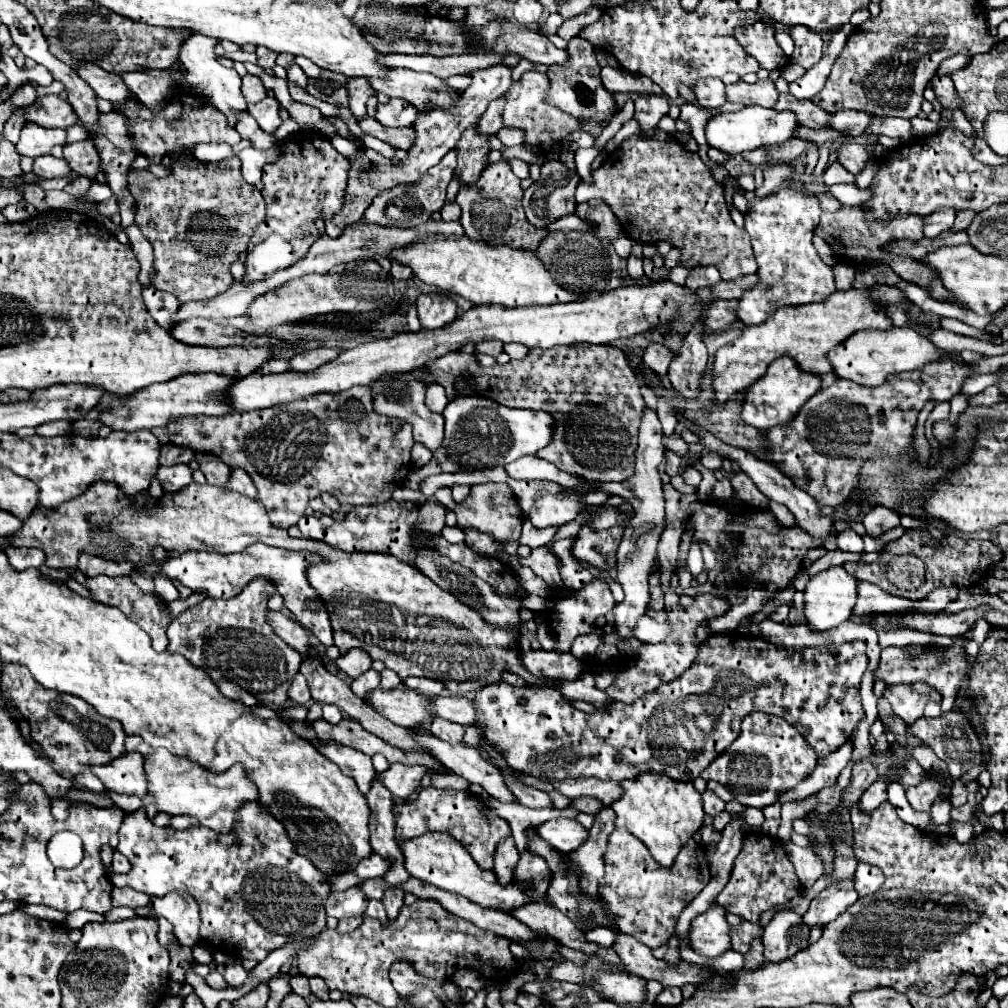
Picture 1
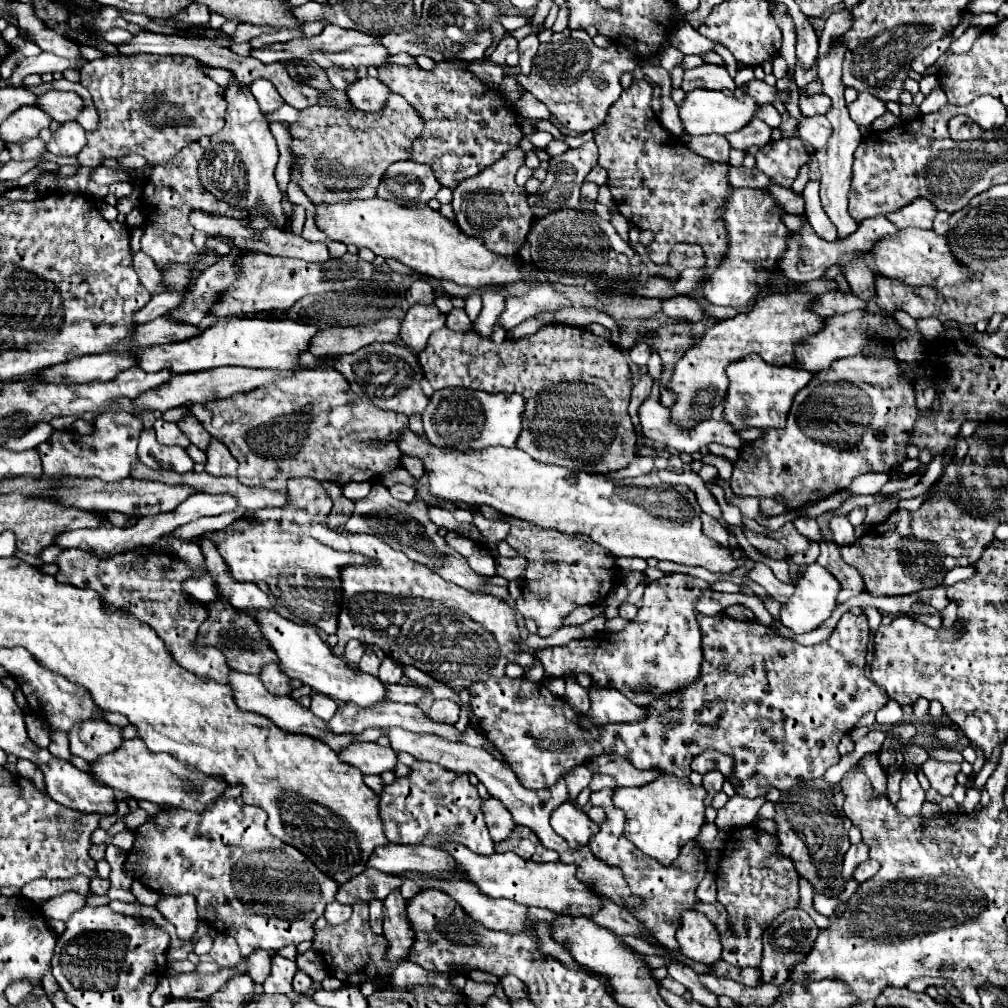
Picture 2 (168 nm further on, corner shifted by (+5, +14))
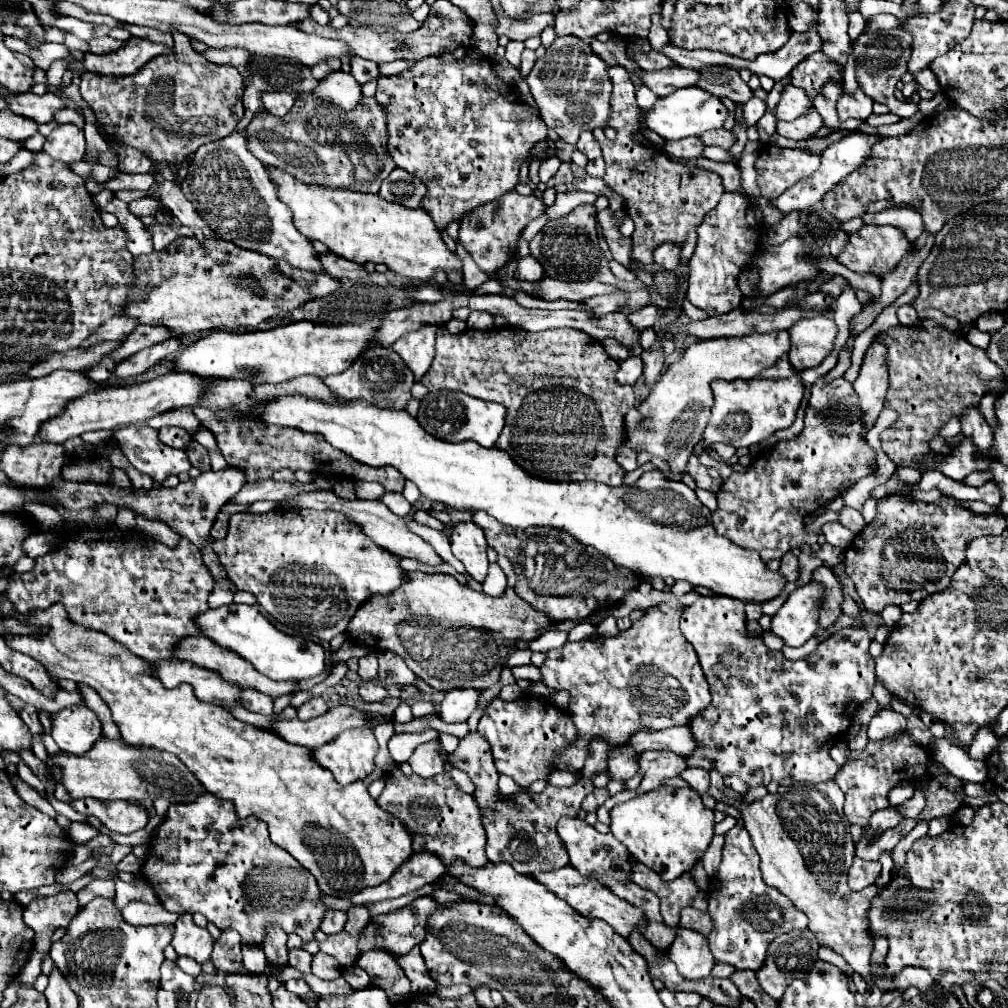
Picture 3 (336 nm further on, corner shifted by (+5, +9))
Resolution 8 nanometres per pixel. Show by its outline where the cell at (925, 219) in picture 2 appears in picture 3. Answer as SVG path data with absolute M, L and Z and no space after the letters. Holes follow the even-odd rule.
M882 210L880 214L864 214L866 224L888 224L904 232L908 242L914 242L924 232L924 222L916 210Z

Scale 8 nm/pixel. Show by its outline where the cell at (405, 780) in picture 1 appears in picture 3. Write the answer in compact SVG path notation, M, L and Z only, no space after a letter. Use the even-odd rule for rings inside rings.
M370 728L346 730L332 742L310 750L314 762L330 770L340 784L352 784L366 778L374 770L378 742Z

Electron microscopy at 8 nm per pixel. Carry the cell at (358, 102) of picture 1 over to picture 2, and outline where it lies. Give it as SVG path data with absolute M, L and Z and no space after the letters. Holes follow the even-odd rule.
M328 69L328 79L330 83L340 89L340 91L346 91L348 85L352 85L352 81L356 81L356 73L354 71L346 71L346 69Z

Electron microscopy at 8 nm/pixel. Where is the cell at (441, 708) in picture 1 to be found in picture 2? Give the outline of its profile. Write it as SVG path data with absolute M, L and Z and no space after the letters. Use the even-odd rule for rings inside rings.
M386 685L390 691L388 699L390 701L398 701L398 703L418 703L420 701L420 687L418 685Z

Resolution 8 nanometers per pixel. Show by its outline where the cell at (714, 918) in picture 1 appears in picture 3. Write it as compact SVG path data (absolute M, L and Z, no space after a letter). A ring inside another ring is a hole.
M686 928L678 930L678 936L668 956L678 966L678 972L684 980L706 978L710 976L710 970L716 964L710 950L706 950L706 938Z

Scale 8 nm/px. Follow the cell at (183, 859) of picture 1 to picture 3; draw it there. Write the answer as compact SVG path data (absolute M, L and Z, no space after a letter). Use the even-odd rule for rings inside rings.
M205 792L190 804L171 804L165 818L148 844L150 858L144 862L144 880L156 892L160 904L168 912L194 914L200 912L220 930L236 930L244 944L262 944L266 938L266 924L278 924L284 932L298 934L304 942L314 938L320 922L326 914L320 898L316 878L304 870L290 854L272 844L268 828L258 818L240 820L234 812L232 802L220 800Z

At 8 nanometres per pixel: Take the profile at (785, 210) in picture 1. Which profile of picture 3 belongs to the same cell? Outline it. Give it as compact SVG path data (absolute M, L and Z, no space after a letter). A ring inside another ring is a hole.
M724 192L718 206L704 216L704 222L696 228L698 242L690 258L690 286L686 298L702 308L708 316L722 316L740 306L742 292L736 286L736 278L752 262L760 240L760 224L750 210L746 196Z

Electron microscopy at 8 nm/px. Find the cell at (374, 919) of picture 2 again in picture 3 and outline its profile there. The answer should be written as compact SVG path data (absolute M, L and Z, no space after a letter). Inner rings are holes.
M380 948L366 952L358 958L358 966L366 970L372 984L382 988L388 996L410 994L410 982L406 974L400 970L400 966L396 966L396 962L388 952Z

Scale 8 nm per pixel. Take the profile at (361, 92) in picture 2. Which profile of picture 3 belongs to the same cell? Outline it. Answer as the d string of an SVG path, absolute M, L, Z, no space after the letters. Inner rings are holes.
M338 70L336 74L328 74L328 78L322 78L314 94L346 112L354 110L362 98L360 84L354 80L352 74L346 74L342 70Z

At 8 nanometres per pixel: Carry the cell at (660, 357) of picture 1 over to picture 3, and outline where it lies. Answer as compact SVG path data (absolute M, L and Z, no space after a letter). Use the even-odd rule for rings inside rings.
M630 356L628 360L624 360L620 364L620 370L616 374L616 382L620 382L620 386L634 386L640 376L642 376L642 358Z

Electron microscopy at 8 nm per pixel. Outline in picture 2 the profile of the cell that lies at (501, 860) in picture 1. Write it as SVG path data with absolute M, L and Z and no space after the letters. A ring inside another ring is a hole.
M494 797L486 799L482 803L482 813L490 831L490 837L494 843L506 841L512 835L512 829L516 827L516 823L512 821L512 815L508 813L508 809Z

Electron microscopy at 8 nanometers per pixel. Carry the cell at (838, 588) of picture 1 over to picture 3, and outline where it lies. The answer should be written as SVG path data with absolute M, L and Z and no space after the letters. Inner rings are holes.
M814 580L796 588L778 614L772 618L772 632L784 640L786 646L806 644L818 630L822 586Z

